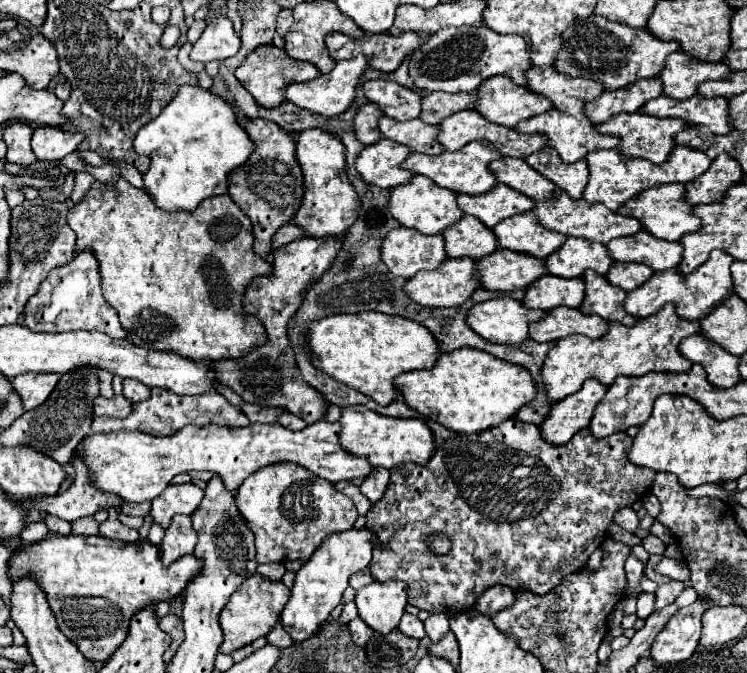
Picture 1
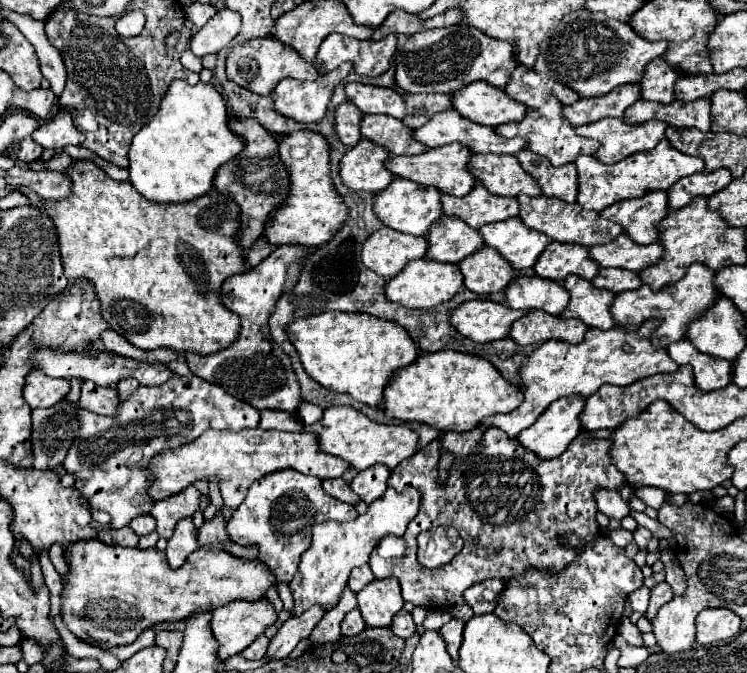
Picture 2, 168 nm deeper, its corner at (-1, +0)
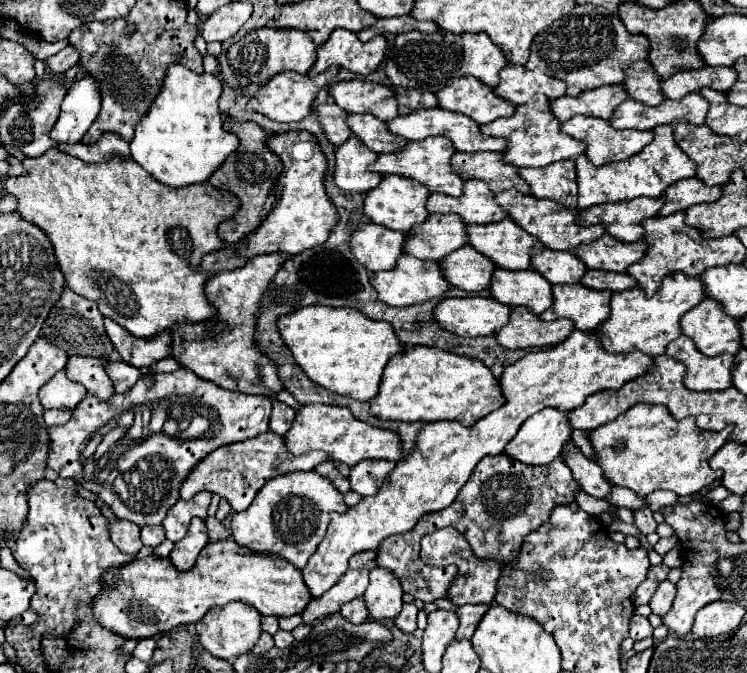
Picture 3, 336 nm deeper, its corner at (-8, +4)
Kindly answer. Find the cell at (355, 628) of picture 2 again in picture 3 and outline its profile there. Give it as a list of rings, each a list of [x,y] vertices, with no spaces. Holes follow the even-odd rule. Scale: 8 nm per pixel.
[[[363,596],[353,598],[351,602],[345,602],[345,604],[341,606],[341,616],[347,616],[347,620],[353,620],[355,624],[365,622],[367,616],[369,616],[369,612],[367,612],[367,606],[365,606]]]

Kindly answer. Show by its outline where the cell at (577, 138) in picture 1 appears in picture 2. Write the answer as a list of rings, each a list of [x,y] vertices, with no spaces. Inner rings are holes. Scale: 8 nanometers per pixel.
[[[552,96],[542,108],[536,108],[536,110],[530,110],[526,114],[526,118],[522,122],[510,122],[510,124],[502,124],[496,128],[496,132],[504,138],[514,138],[514,136],[522,136],[528,140],[528,148],[532,152],[538,152],[542,156],[546,156],[554,166],[562,166],[562,164],[568,164],[568,162],[574,162],[576,156],[580,154],[594,154],[600,144],[598,140],[592,140],[592,138],[582,138],[574,132],[574,126],[562,116],[562,104]]]

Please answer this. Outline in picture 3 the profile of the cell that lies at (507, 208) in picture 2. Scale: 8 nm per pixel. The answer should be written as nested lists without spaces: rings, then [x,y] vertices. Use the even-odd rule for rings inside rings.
[[[465,180],[459,198],[431,194],[425,208],[431,214],[457,214],[465,224],[491,224],[505,218],[505,212],[497,208],[493,192],[489,192],[489,186],[481,180]]]

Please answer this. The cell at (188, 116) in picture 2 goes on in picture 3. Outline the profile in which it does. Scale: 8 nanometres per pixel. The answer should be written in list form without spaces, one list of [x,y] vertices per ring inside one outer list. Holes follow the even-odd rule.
[[[169,64],[165,72],[165,82],[153,100],[147,114],[135,126],[135,134],[131,140],[131,158],[147,170],[157,182],[167,184],[171,188],[181,188],[189,184],[207,182],[215,168],[219,168],[225,158],[237,150],[237,138],[223,130],[223,120],[219,114],[219,96],[223,92],[223,84],[213,74],[197,74],[183,64]]]

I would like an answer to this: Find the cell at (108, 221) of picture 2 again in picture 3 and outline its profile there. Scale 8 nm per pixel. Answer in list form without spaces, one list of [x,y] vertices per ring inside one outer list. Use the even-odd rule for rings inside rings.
[[[51,148],[47,154],[43,154],[39,158],[25,158],[21,164],[27,170],[27,174],[21,176],[21,178],[5,178],[3,180],[5,192],[17,198],[19,216],[23,220],[39,226],[45,232],[45,236],[49,238],[49,242],[51,242],[51,246],[55,250],[55,258],[57,258],[59,270],[63,272],[67,286],[73,288],[73,292],[77,292],[79,296],[85,296],[85,298],[97,302],[99,312],[103,316],[115,320],[119,326],[123,326],[125,330],[129,330],[133,336],[139,336],[139,338],[155,336],[157,332],[167,330],[167,328],[171,328],[177,322],[201,322],[201,320],[207,320],[209,316],[213,316],[213,308],[207,302],[207,296],[205,296],[205,290],[203,290],[205,278],[209,278],[211,274],[209,272],[199,272],[197,268],[199,268],[199,262],[201,262],[201,258],[205,254],[215,252],[215,250],[219,250],[223,246],[223,240],[217,236],[217,226],[223,220],[227,220],[229,216],[233,216],[233,212],[237,212],[237,208],[239,208],[237,196],[233,196],[227,190],[219,190],[219,188],[211,186],[209,182],[191,184],[191,186],[185,186],[185,188],[167,188],[165,184],[157,182],[151,174],[141,170],[139,164],[135,164],[135,160],[125,160],[121,156],[111,156],[105,162],[87,164],[83,160],[71,158],[69,154],[65,154],[65,152],[57,150],[57,148]]]

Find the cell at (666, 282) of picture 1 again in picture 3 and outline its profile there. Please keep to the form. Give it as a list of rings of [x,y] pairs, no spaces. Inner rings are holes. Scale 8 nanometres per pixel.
[[[669,274],[663,278],[657,294],[647,298],[639,288],[615,292],[611,296],[609,318],[599,324],[593,332],[597,332],[597,340],[605,352],[633,352],[639,350],[647,356],[657,356],[665,352],[665,346],[681,334],[679,318],[695,308],[705,298],[699,278],[691,278],[685,274]]]

